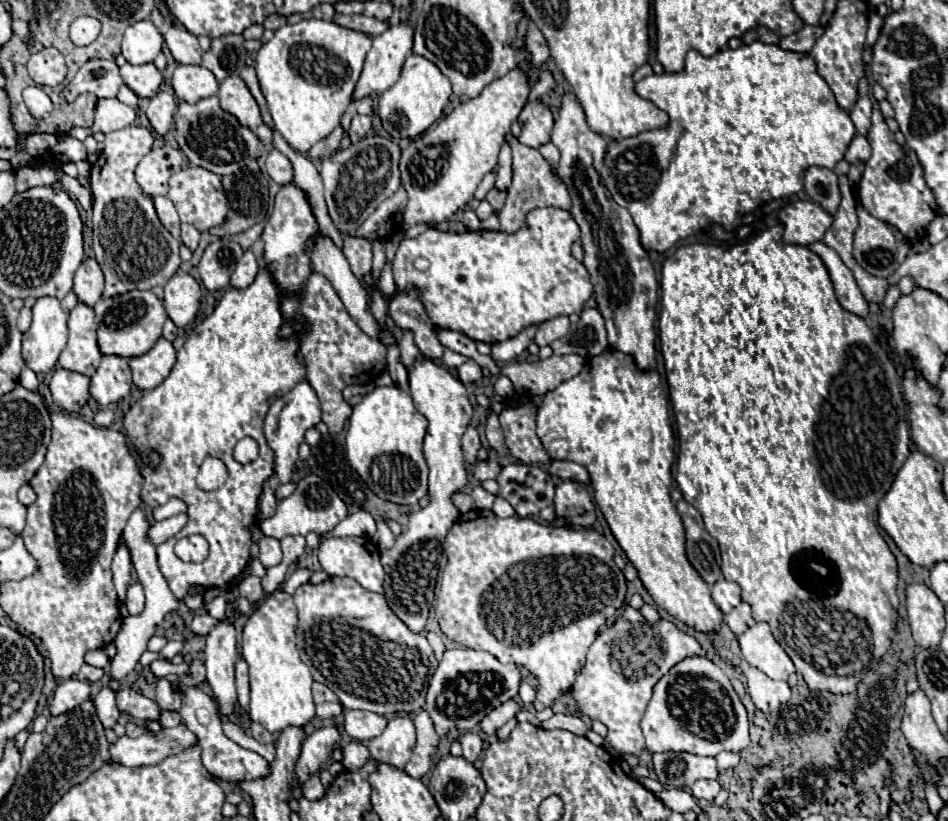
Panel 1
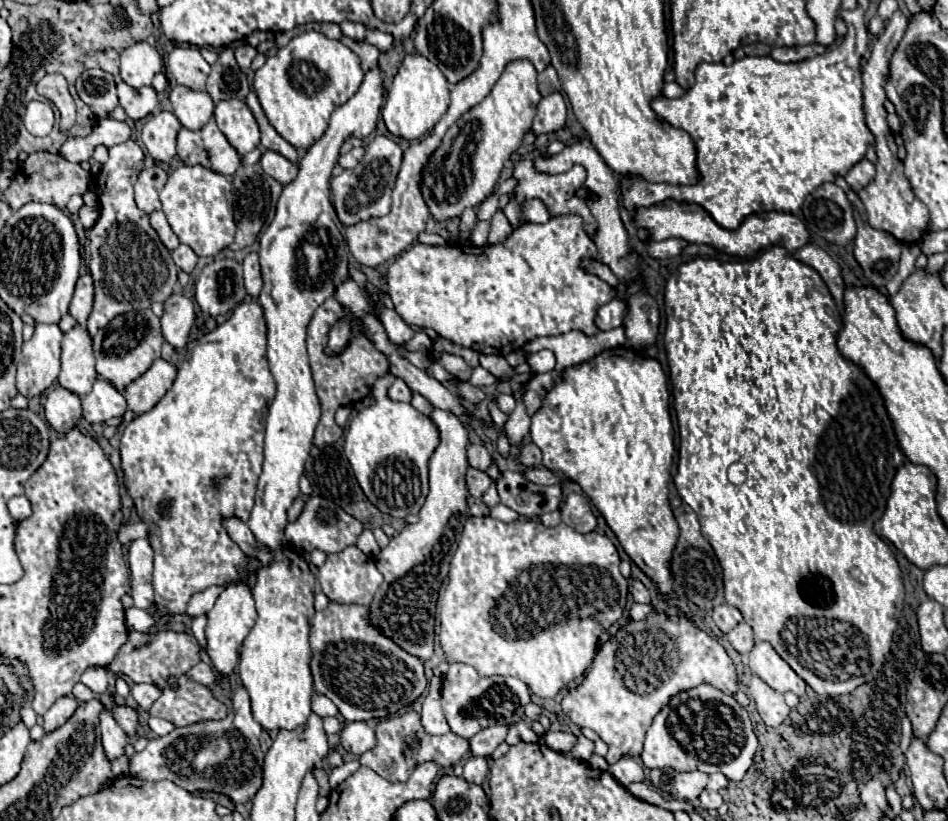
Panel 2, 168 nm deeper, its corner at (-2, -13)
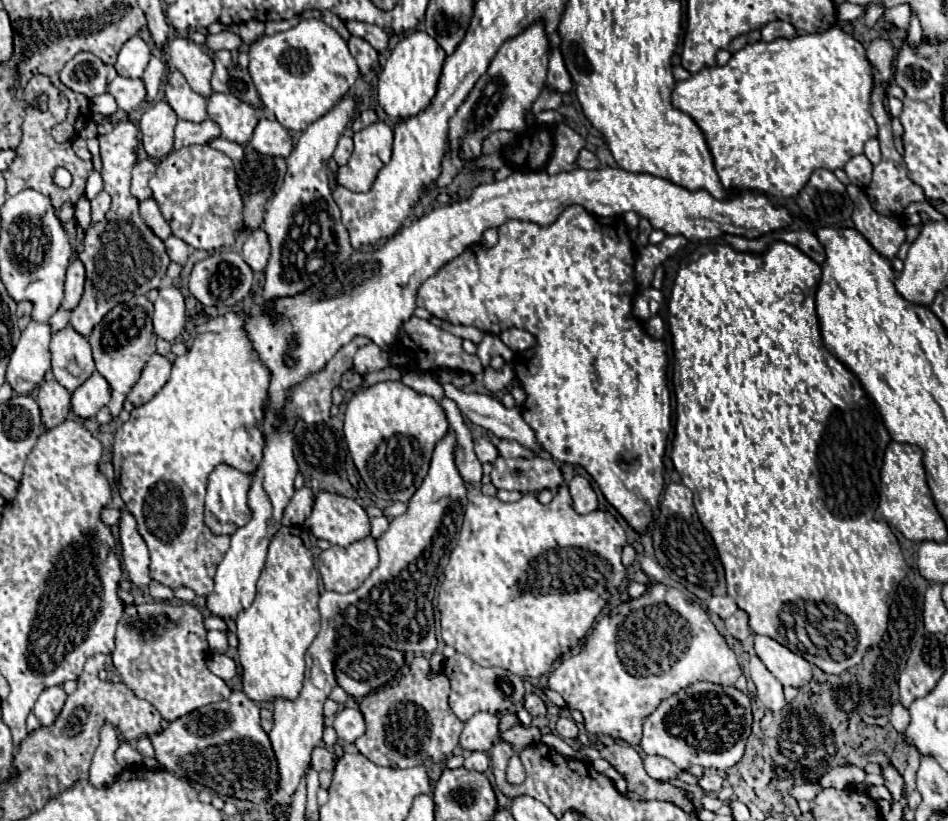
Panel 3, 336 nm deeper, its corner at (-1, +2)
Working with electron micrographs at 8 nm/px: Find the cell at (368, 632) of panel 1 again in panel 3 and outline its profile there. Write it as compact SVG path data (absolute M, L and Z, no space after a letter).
M356 646L338 658L336 680L350 696L362 698L390 682L402 664L404 654L398 650L384 646Z

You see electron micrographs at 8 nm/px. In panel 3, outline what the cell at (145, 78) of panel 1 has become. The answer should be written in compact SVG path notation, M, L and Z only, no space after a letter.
M116 76L112 80L112 96L118 104L120 110L124 112L130 112L138 106L144 104L146 100L146 88L144 88L144 82L142 80L132 80L132 78L122 78L122 76Z

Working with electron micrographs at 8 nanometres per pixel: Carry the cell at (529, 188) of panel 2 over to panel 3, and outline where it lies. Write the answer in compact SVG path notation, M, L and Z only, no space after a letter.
M584 148L584 150L580 150L578 166L580 166L580 168L586 168L586 170L596 170L596 168L600 168L600 160L596 158L594 152L590 152L590 150Z

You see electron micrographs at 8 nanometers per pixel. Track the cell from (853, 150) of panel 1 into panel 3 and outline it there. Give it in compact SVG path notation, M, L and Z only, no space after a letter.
M860 154L860 156L854 156L854 158L850 158L850 160L846 162L844 172L846 172L848 180L850 180L854 186L858 186L858 188L868 188L870 178L872 178L872 164L870 164L870 160L868 160L864 154Z

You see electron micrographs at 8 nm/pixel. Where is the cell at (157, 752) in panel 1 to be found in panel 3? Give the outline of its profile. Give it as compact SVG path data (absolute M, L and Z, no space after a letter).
M232 692L226 702L202 706L174 722L168 724L166 730L152 736L152 744L156 748L156 760L172 774L186 778L190 782L202 784L214 790L220 796L232 796L238 800L248 800L252 804L270 802L270 796L278 790L278 764L272 752L272 744L268 734L260 726L260 708L256 702L246 698L244 692Z

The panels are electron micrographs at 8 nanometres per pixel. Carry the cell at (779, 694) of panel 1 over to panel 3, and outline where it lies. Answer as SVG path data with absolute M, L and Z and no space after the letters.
M758 656L750 658L750 678L756 686L756 696L766 708L770 708L772 712L778 712L784 708L786 700L782 694L782 684L774 678L774 674L768 672L768 668L760 662Z

